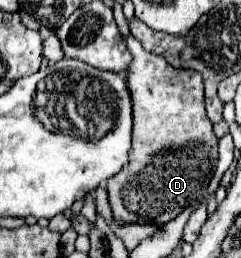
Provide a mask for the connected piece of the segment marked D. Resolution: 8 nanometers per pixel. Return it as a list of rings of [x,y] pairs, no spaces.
[[[126,38],[128,50],[132,52],[132,62],[126,74],[126,86],[132,98],[132,148],[128,164],[108,180],[108,202],[112,208],[112,218],[116,224],[140,224],[146,220],[150,224],[166,224],[174,220],[184,208],[196,202],[216,170],[218,162],[218,138],[212,132],[212,122],[204,110],[204,86],[202,76],[194,70],[180,70],[168,66],[168,62],[156,54],[150,54],[134,38]]]

